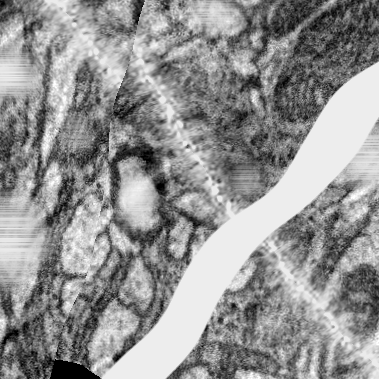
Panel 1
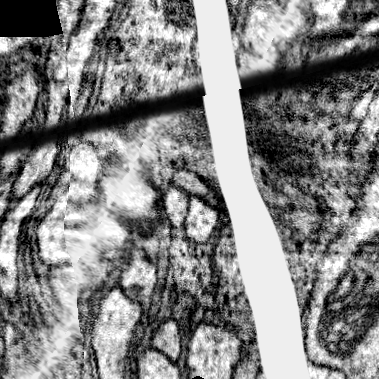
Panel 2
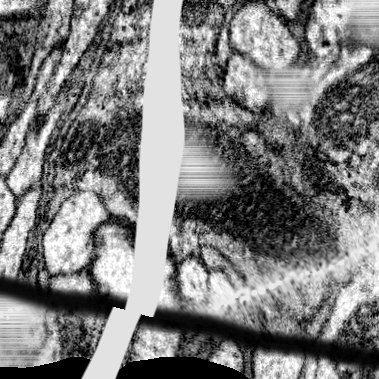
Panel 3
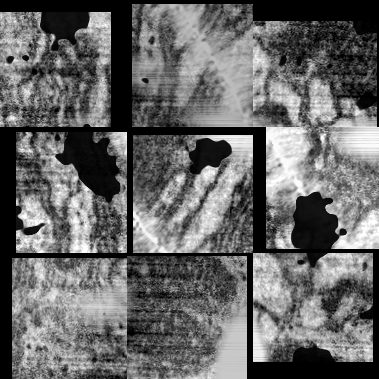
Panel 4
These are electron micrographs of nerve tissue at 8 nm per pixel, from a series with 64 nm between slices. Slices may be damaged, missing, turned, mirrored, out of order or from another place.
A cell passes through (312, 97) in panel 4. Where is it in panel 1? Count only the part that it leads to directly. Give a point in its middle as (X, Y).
(179, 238)

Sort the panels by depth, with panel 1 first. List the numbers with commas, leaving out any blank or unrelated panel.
1, 2, 3, 4

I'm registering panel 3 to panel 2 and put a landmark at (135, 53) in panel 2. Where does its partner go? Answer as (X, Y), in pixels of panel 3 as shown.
(122, 55)

